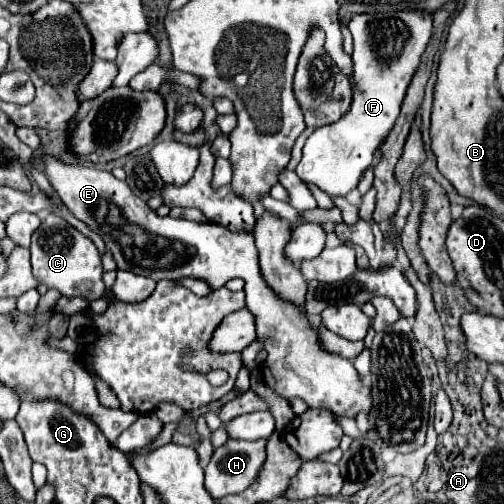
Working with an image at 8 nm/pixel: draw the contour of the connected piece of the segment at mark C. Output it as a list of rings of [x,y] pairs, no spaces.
[[[49,214],[45,222],[39,226],[39,230],[33,234],[31,264],[33,276],[41,284],[59,290],[63,296],[81,296],[89,302],[105,296],[99,250],[87,236],[83,236],[79,230],[75,230],[71,224],[67,224],[63,218],[55,214]]]

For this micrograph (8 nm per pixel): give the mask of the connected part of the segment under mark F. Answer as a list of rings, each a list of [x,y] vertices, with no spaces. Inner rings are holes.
[[[405,10],[405,12],[387,12],[387,14],[355,14],[349,24],[347,24],[351,36],[353,36],[353,102],[351,108],[347,110],[345,116],[341,116],[337,122],[315,128],[315,132],[307,138],[303,146],[303,158],[297,164],[295,172],[301,180],[311,182],[325,190],[329,196],[345,196],[349,190],[353,190],[361,174],[373,164],[373,154],[375,150],[383,144],[387,138],[389,130],[395,126],[395,120],[399,118],[401,102],[405,98],[407,86],[421,62],[421,56],[431,40],[433,34],[433,16],[427,12],[417,12],[417,10]]]

